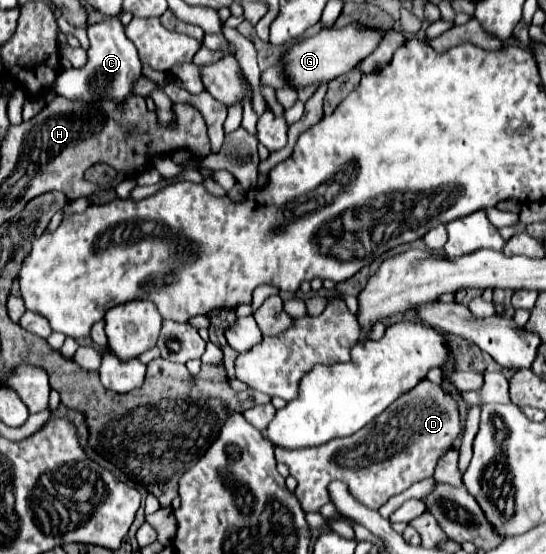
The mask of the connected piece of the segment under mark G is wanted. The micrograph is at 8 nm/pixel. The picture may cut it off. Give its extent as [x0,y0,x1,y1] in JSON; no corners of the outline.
[283,23,385,89]

